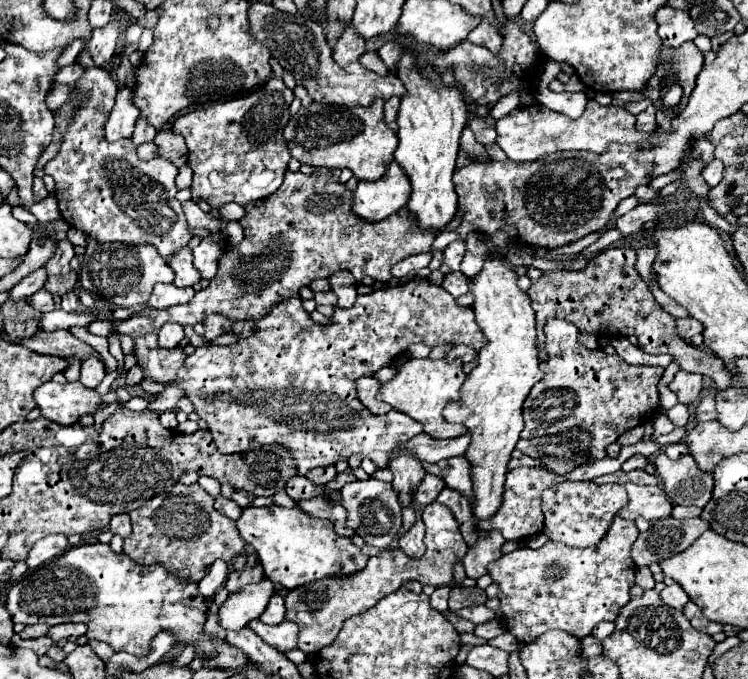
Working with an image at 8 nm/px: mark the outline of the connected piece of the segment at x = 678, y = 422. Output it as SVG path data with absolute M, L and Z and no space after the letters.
M685 404L675 405L666 415L676 427L685 427L690 417L688 406Z

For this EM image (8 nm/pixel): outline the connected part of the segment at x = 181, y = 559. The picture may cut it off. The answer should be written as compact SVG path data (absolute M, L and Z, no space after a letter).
M198 485L192 493L170 493L156 495L144 507L130 513L132 535L124 541L124 553L140 565L162 565L178 579L200 581L206 569L216 559L226 563L234 561L238 555L246 553L244 541L236 531L236 523L214 509L214 499Z

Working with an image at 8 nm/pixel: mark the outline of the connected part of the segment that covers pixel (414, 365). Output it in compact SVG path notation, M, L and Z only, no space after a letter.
M408 359L398 371L396 375L380 385L380 391L376 393L376 397L380 401L390 403L396 411L406 413L408 417L420 421L424 425L424 431L430 437L436 439L452 439L452 437L460 437L464 435L468 429L464 425L456 425L456 423L448 423L442 415L444 407L450 401L458 401L460 397L460 387L464 383L466 375L462 371L462 361L454 359L454 361L446 361L446 359Z

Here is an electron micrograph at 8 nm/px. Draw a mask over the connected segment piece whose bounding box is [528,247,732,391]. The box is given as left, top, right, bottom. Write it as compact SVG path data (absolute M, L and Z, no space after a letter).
M610 247L598 257L590 259L582 271L552 271L548 273L548 277L532 283L528 295L532 299L532 309L536 311L539 361L547 360L544 323L546 319L556 317L574 323L580 333L598 333L606 337L636 335L642 351L650 355L670 353L680 361L680 369L684 371L690 371L690 365L696 365L696 371L700 375L708 375L714 379L718 391L732 387L732 375L726 371L726 365L718 357L706 353L706 349L688 345L684 339L680 339L680 335L676 335L674 317L656 303L648 285L636 275L634 261L636 251L632 247Z

